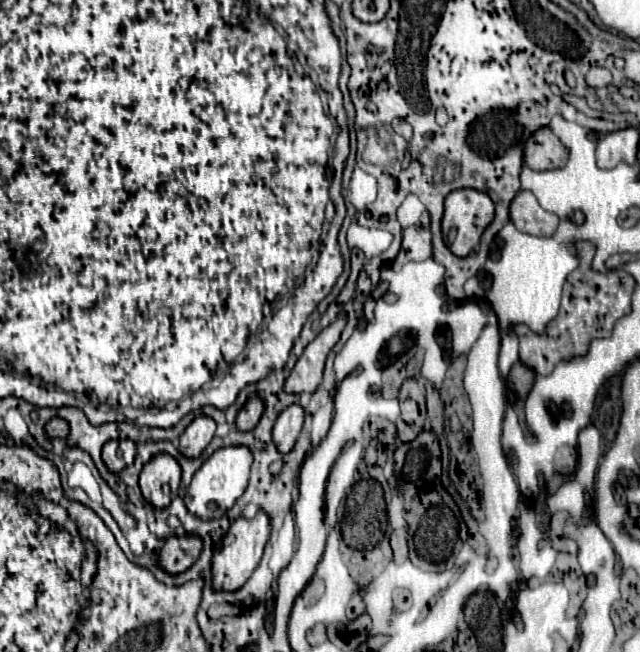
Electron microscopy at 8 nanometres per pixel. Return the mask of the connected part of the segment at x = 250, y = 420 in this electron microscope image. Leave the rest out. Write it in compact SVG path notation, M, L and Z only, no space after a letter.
M254 393L254 395L246 401L246 405L242 407L242 411L238 413L238 417L236 417L236 427L238 427L240 431L250 431L250 429L254 429L256 423L260 421L262 413L264 413L264 399L262 399L258 393Z

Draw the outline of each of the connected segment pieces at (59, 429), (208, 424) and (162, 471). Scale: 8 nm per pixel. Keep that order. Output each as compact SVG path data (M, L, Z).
M52 417L48 423L46 423L46 433L50 439L66 439L68 437L68 421L66 419L60 419L60 417Z
M198 415L180 435L180 451L186 457L198 457L212 441L214 431L216 431L214 419L208 415Z
M168 453L154 455L140 473L140 489L156 509L168 507L180 485L180 465Z

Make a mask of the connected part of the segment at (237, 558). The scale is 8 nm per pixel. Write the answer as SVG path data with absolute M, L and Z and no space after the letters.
M262 509L256 513L254 519L246 519L246 517L238 517L228 533L224 535L222 543L214 549L214 559L212 559L212 587L218 591L236 591L240 589L248 577L252 575L252 571L256 569L256 565L260 563L264 545L270 537L270 517L268 513L264 513Z

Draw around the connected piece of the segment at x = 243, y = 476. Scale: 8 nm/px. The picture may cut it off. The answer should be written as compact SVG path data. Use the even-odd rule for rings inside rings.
M230 445L230 447L216 449L212 457L206 459L204 465L192 477L192 483L184 497L188 511L192 515L198 515L200 519L222 517L236 503L236 499L244 493L248 485L250 465L252 465L252 453L244 445Z

